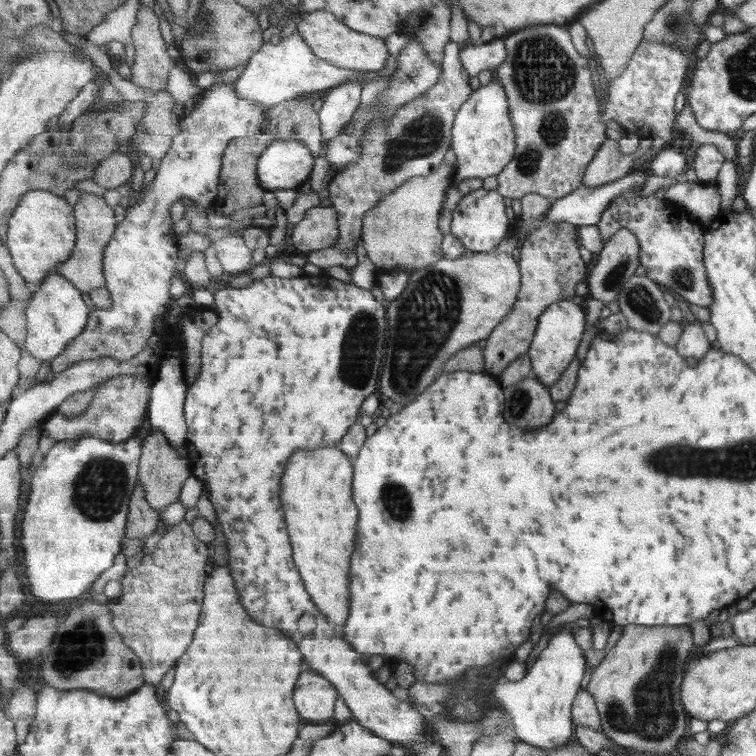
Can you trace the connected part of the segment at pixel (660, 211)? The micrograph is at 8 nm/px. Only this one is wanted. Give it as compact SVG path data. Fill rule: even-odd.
M640 189L629 190L625 194L619 194L617 198L613 198L607 204L606 210L601 212L600 220L595 224L599 231L599 236L603 238L603 244L609 241L610 235L617 232L618 228L626 228L635 235L637 243L639 243L638 263L645 268L645 276L661 287L667 288L675 297L697 306L708 307L712 301L712 290L708 285L704 266L702 263L702 245L703 237L700 226L697 226L687 218L687 214L669 206L665 200L653 198L653 194L649 196L639 196Z

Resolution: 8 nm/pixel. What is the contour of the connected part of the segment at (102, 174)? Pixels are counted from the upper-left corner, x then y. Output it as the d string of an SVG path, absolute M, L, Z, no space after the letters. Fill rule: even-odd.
M114 152L99 165L93 182L108 190L119 188L133 177L133 160L125 154Z

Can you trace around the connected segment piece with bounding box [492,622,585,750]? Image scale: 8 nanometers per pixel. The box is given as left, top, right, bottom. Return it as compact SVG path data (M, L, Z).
M573 622L565 623L555 635L549 637L531 668L520 680L507 681L497 678L493 686L493 696L498 706L507 714L516 740L536 746L541 750L553 750L571 740L571 703L580 690L585 672L585 658L572 637Z

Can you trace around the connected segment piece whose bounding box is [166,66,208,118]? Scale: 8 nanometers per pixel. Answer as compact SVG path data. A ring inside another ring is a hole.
M174 66L170 72L167 92L175 99L175 112L179 118L186 117L194 111L196 104L204 97L208 88L199 88L190 80L191 73L183 72Z

